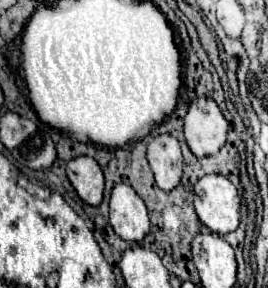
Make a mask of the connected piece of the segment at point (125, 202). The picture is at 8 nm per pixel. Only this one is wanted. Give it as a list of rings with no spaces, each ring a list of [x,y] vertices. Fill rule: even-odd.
[[[116,184],[110,196],[110,224],[126,242],[142,242],[150,232],[148,210],[130,184]]]

